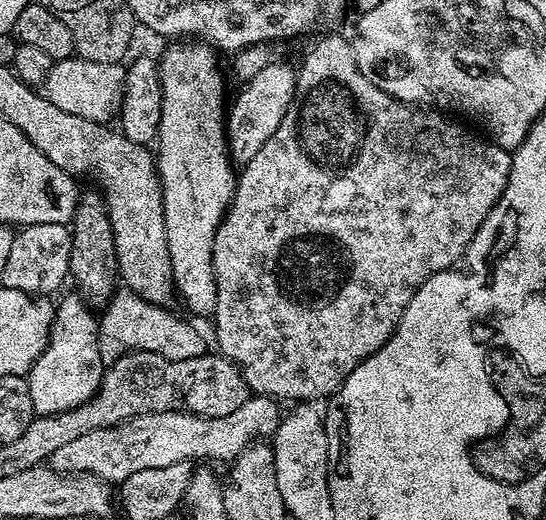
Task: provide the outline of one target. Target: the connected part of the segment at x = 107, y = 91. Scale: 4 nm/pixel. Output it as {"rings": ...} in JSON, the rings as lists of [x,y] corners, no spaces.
{"rings":[[[80,56],[66,57],[64,60],[53,62],[53,65],[42,84],[42,93],[50,102],[54,103],[62,111],[68,114],[77,115],[82,119],[88,119],[90,122],[106,123],[110,117],[117,114],[121,104],[121,95],[123,83],[126,81],[126,68],[121,63],[102,64],[93,63],[92,60],[84,60]]]}

